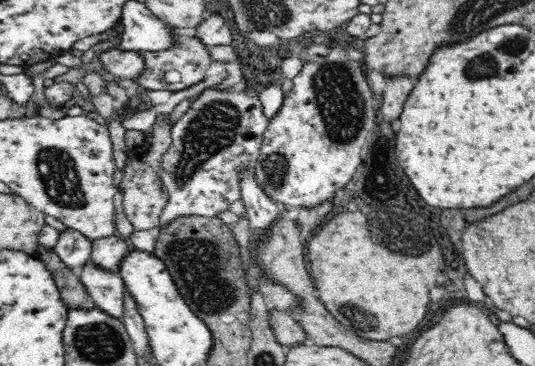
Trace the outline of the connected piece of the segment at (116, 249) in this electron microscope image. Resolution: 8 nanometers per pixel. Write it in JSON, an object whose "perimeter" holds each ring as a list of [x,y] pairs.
{"perimeter":[[[119,234],[96,239],[91,243],[92,263],[105,271],[119,272],[123,256],[131,250],[130,242]]]}

